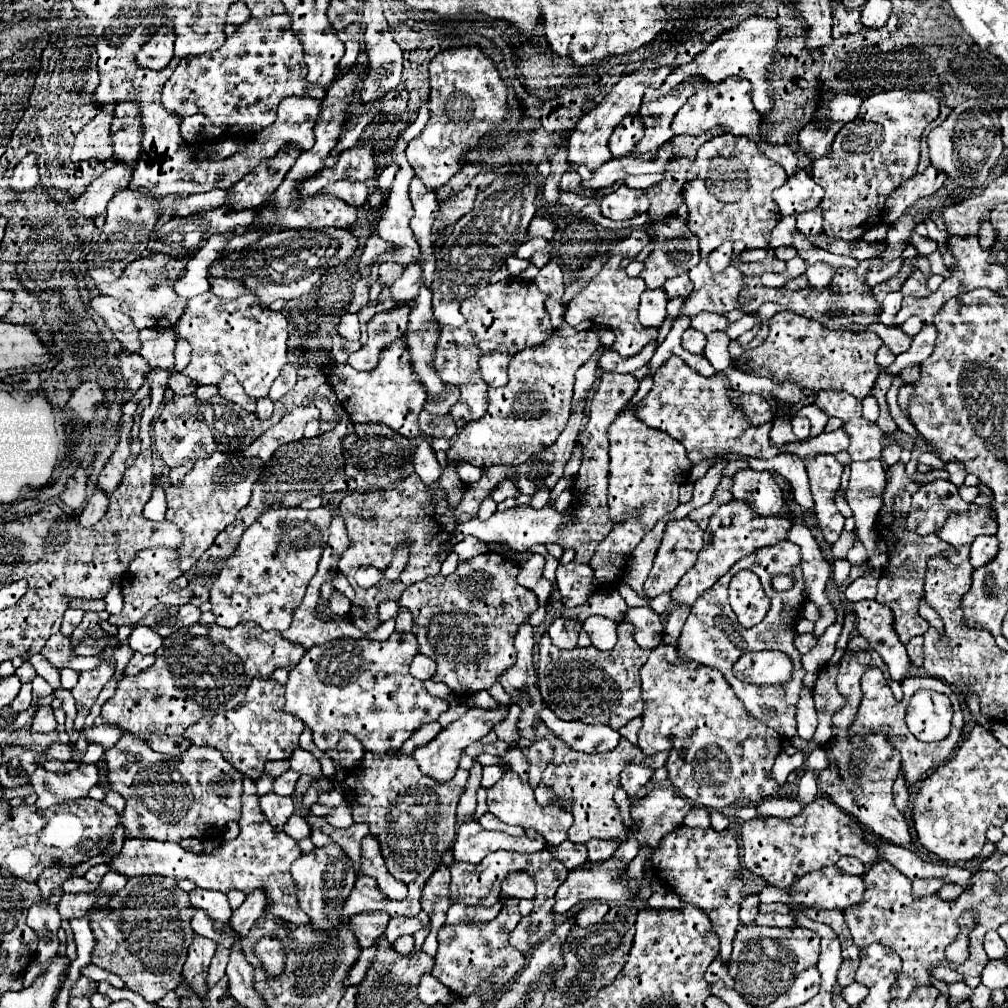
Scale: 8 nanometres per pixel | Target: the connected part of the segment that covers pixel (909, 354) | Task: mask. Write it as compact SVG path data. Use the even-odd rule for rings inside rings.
M925 324L923 330L913 336L913 342L911 342L911 348L903 354L897 356L897 360L887 368L889 374L897 376L903 368L911 366L911 364L919 364L923 362L931 352L933 352L933 346L935 346L935 340L937 340L937 334L933 330L933 324Z

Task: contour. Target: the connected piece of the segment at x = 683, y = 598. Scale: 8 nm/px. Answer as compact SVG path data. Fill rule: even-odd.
M731 500L727 504L723 504L715 516L709 520L709 526L705 530L703 536L703 548L699 552L697 564L679 580L679 584L671 590L673 602L675 604L683 604L683 606L691 606L703 592L707 592L723 574L729 572L729 568L741 560L743 556L751 554L757 548L763 546L771 546L777 544L781 540L785 540L787 530L791 528L789 518L783 516L769 516L763 518L759 516L755 510L751 510L745 502L739 500Z

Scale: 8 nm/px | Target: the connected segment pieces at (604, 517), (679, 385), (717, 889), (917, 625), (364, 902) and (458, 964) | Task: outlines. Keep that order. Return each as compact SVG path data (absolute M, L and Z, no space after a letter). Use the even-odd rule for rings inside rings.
M603 372L599 378L597 392L589 406L589 422L585 430L579 434L579 446L583 452L581 468L575 478L573 496L575 502L563 512L555 512L553 506L545 506L541 510L535 510L531 506L519 506L519 508L507 508L503 512L495 512L487 522L481 520L469 520L457 526L451 540L443 546L443 552L439 554L439 560L445 560L445 556L451 552L451 546L459 540L463 540L467 534L477 536L479 540L487 544L505 544L513 552L523 552L531 548L533 544L559 544L563 550L573 548L575 550L575 562L577 564L589 564L597 544L607 536L611 530L609 510L607 510L607 480L609 480L609 438L607 430L613 424L615 416L621 412L621 408L635 396L639 388L639 380L633 374L611 374Z
M671 356L653 374L653 388L639 402L637 416L643 418L647 426L663 430L679 440L693 464L715 462L727 454L741 454L747 458L775 458L779 454L795 454L801 460L811 460L819 454L837 454L849 446L849 436L843 430L823 432L805 442L793 442L789 444L793 450L787 450L787 446L773 446L769 440L771 422L763 426L751 426L747 418L743 418L739 406L731 402L731 390L731 382L725 372L715 372L715 376L703 378L697 370L689 368L683 358Z
M679 826L667 838L661 848L653 854L653 868L661 882L667 882L669 890L675 892L683 902L699 906L713 924L715 934L721 938L721 960L727 962L731 956L731 944L739 926L739 906L743 900L743 880L739 864L739 844L731 830L715 832L713 828L697 830Z
M903 462L889 466L887 484L885 484L885 490L881 494L883 506L879 510L879 520L875 524L879 536L887 544L887 554L889 554L889 564L881 572L881 580L877 586L877 598L875 600L887 604L893 610L895 630L897 630L897 636L903 644L907 644L909 638L913 638L913 636L925 634L929 628L927 620L923 620L917 612L917 606L923 598L923 578L925 578L927 560L945 552L945 550L951 550L951 546L947 542L943 542L939 536L919 536L919 534L907 530L907 514L909 514L907 509L910 509L912 496L919 490L919 486L921 484L907 478Z
M365 752L361 764L349 770L347 778L343 780L343 794L353 810L353 822L369 824L371 834L379 840L389 872L397 880L401 880L407 889L409 886L409 896L401 902L389 900L377 890L375 878L359 876L351 896L345 902L343 918L351 918L359 912L373 912L373 910L385 910L391 918L417 916L421 912L419 896L423 888L423 878L427 881L441 866L441 856L451 848L455 840L457 834L455 808L463 794L467 778L469 778L467 770L459 768L453 780L439 784L433 778L421 774L413 758L405 754L401 754L399 758L395 756L383 758ZM419 877L423 878L419 880Z
M507 904L491 922L443 926L439 930L439 950L431 974L453 994L459 994L459 998L465 998L475 992L479 982L485 978L491 978L497 986L495 992L499 992L503 984L509 982L525 966L525 956L509 944L509 934L519 920L521 914L517 904Z

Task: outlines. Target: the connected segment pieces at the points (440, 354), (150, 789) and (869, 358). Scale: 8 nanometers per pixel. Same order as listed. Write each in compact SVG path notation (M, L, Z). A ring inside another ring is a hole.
M507 278L495 284L479 288L471 298L461 302L461 312L467 322L461 328L443 326L439 330L435 368L439 370L445 384L455 384L461 388L459 402L451 408L451 416L459 428L471 420L479 420L487 412L487 384L479 374L479 354L501 350L515 354L525 346L535 346L545 342L551 334L549 314L543 308L545 294L541 294L533 282L523 282L517 278ZM531 342L531 344L529 344Z
M125 732L125 734L119 738L119 742L117 742L111 750L105 752L105 760L107 760L107 766L109 766L107 778L109 778L111 788L113 788L115 792L119 792L119 794L127 800L125 810L123 810L123 818L121 818L121 824L125 826L125 838L151 838L151 840L161 840L161 842L181 842L183 838L207 840L207 838L217 838L217 834L223 832L223 828L225 828L227 822L239 822L239 818L241 818L241 782L243 782L243 774L239 774L239 770L235 770L235 768L219 754L219 750L215 750L215 748L191 746L191 748L183 754L183 758L167 758L167 756L163 756L163 760L161 760L161 754L159 754L159 752L153 752L151 746L149 746L145 740L137 738L137 736L131 734L131 732Z
M779 312L773 318L767 320L769 326L769 336L751 350L745 350L737 340L729 342L729 354L733 360L741 360L745 366L751 366L753 370L759 368L767 368L771 370L771 380L773 382L785 382L789 380L791 384L797 384L805 390L811 392L819 392L819 390L843 390L859 400L863 400L877 378L877 364L875 364L875 354L879 350L879 346L883 344L881 338L873 332L863 332L863 334L855 334L849 330L827 330L825 326L819 326L819 322L803 318L795 312Z

